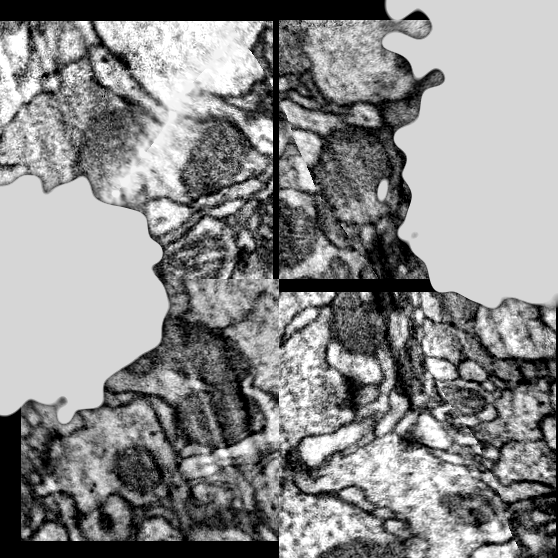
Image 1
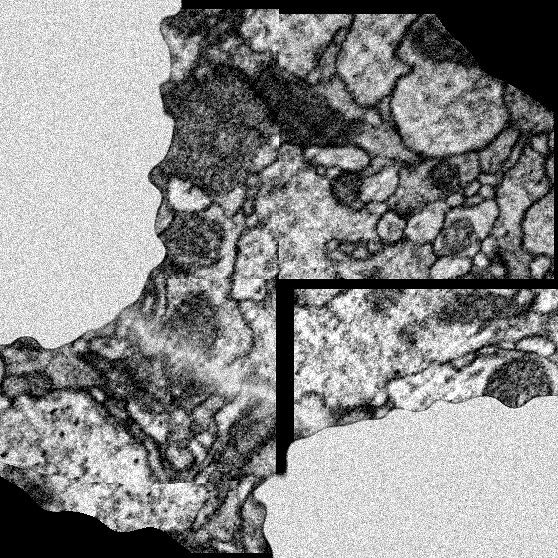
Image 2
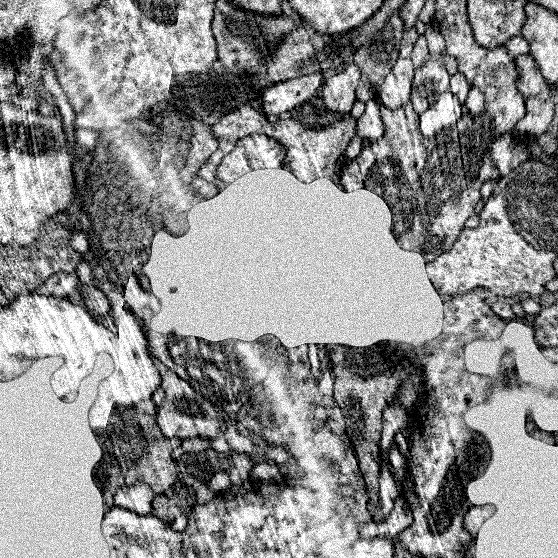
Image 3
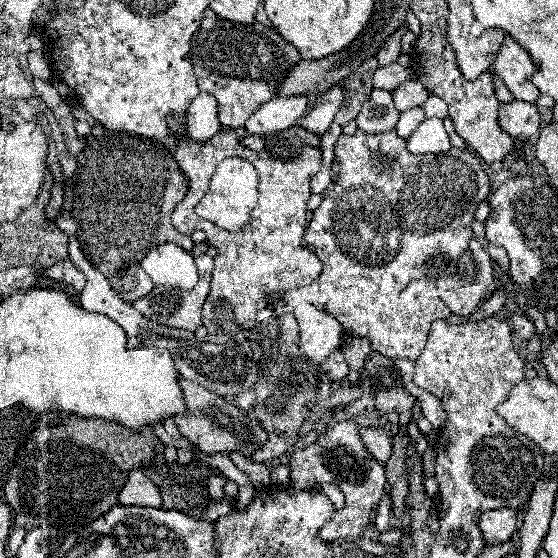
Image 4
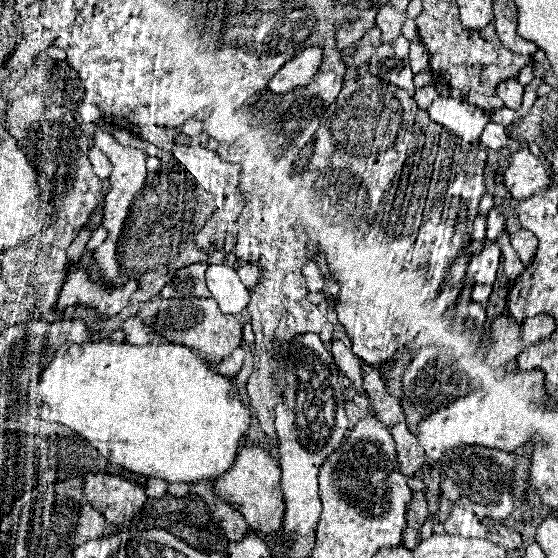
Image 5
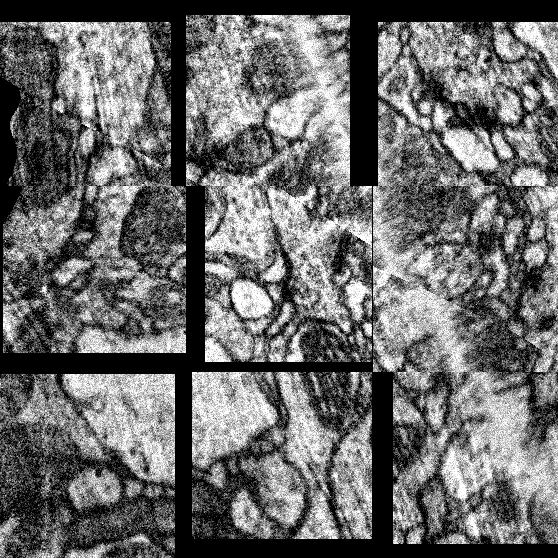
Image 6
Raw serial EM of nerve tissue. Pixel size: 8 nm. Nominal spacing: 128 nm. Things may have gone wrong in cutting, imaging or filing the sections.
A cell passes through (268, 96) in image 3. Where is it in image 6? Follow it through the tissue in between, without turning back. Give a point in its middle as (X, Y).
(289, 118)

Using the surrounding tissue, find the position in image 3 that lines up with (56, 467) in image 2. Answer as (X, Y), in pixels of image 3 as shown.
(242, 554)

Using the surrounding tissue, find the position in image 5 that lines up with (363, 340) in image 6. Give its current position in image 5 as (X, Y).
(343, 354)

